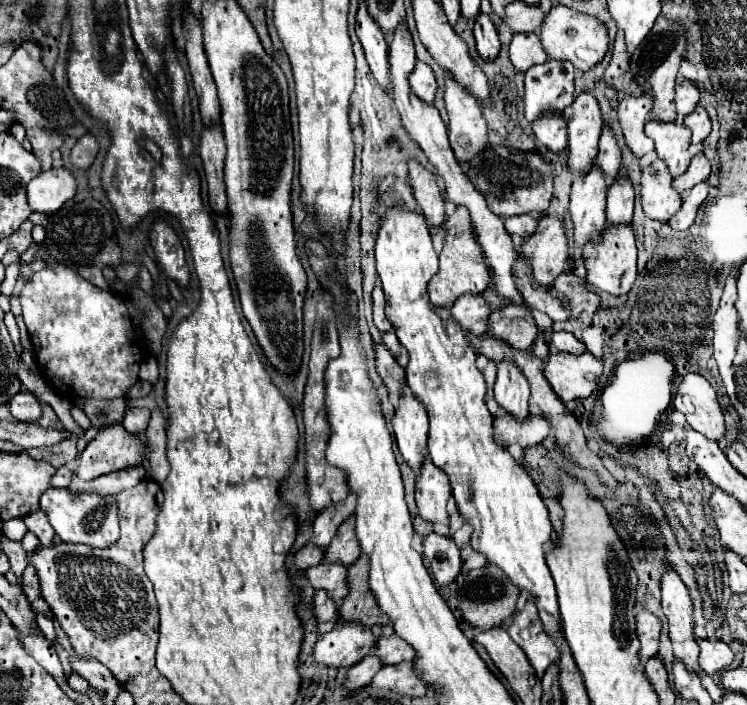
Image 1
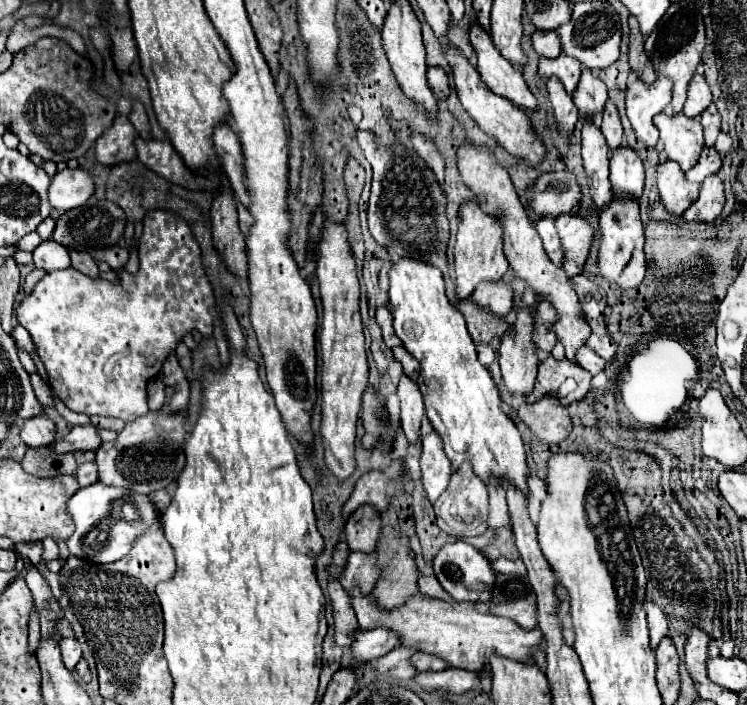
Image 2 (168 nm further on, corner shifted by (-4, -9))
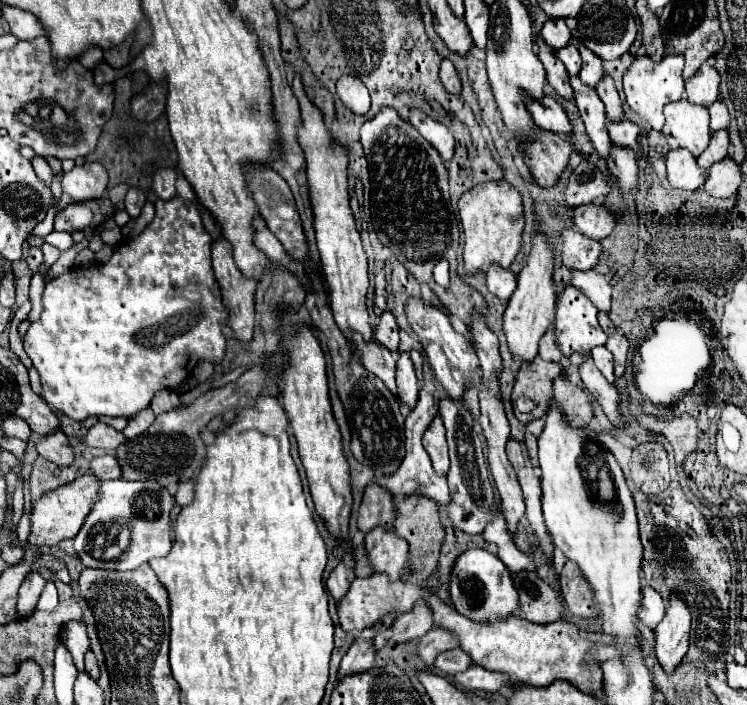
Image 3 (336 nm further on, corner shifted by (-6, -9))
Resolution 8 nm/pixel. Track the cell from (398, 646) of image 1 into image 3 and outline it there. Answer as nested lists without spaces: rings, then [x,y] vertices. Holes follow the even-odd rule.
[[[456,648],[456,650],[448,650],[448,652],[442,652],[436,662],[434,662],[434,668],[438,668],[440,672],[448,674],[448,676],[454,676],[458,672],[464,672],[472,666],[472,658],[462,650],[462,648]]]

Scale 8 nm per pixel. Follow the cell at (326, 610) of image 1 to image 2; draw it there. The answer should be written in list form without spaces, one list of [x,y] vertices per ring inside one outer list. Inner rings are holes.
[[[330,580],[330,584],[328,584],[328,596],[330,596],[332,608],[334,608],[334,642],[342,648],[348,648],[350,632],[354,632],[354,628],[358,628],[350,596],[346,596],[346,592],[342,592],[342,588],[338,588],[338,584],[334,584],[334,580]]]

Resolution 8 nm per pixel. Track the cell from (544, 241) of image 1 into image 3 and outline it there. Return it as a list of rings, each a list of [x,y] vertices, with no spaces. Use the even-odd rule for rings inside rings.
[[[584,204],[574,208],[574,226],[594,240],[604,240],[614,230],[614,216],[612,212],[602,204]]]

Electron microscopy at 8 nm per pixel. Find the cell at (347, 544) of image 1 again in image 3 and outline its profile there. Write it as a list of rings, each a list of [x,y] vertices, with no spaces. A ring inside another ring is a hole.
[[[370,482],[366,486],[360,510],[358,510],[358,528],[362,532],[370,532],[374,526],[384,526],[392,530],[396,520],[396,506],[392,494],[382,488],[378,482]]]

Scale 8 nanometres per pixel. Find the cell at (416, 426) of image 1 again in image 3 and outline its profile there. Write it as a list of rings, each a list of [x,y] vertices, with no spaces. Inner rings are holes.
[[[400,350],[398,366],[396,366],[396,384],[398,384],[398,398],[404,408],[404,414],[414,408],[418,400],[418,378],[414,374],[414,366],[408,352]]]

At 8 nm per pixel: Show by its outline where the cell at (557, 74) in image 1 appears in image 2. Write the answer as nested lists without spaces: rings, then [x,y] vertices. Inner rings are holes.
[[[560,54],[554,60],[540,60],[538,76],[546,78],[546,80],[556,76],[562,82],[562,86],[566,88],[566,92],[572,96],[576,86],[578,86],[578,80],[580,80],[580,64],[572,56]]]

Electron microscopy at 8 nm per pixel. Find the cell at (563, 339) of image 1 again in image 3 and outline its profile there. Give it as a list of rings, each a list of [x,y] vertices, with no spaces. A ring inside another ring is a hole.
[[[600,346],[600,348],[592,350],[592,358],[594,358],[596,368],[604,374],[604,378],[608,382],[614,382],[616,376],[614,376],[614,358],[612,358],[612,354],[604,346]]]

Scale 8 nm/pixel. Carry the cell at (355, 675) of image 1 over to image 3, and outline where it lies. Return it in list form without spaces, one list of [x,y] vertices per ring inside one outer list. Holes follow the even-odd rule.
[[[442,626],[440,628],[434,628],[430,630],[428,634],[424,634],[418,642],[418,654],[422,658],[422,662],[426,666],[432,666],[432,662],[436,660],[436,656],[440,652],[446,652],[446,650],[454,650],[458,648],[460,642],[456,636],[452,636],[452,632],[446,632]]]

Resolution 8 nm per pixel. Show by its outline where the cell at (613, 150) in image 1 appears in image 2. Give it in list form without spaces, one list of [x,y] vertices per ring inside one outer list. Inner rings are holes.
[[[610,102],[604,108],[600,130],[602,130],[602,134],[604,134],[610,150],[616,150],[616,148],[622,146],[622,124],[620,124],[620,118],[618,118],[616,108]]]

